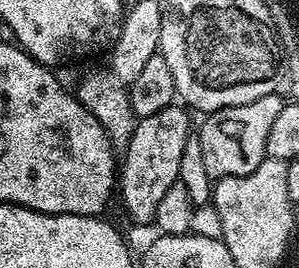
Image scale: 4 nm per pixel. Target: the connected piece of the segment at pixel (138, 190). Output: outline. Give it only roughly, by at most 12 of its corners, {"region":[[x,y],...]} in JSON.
{"region":[[182,105],[136,121],[122,155],[118,197],[150,223],[180,181],[187,137]]}

